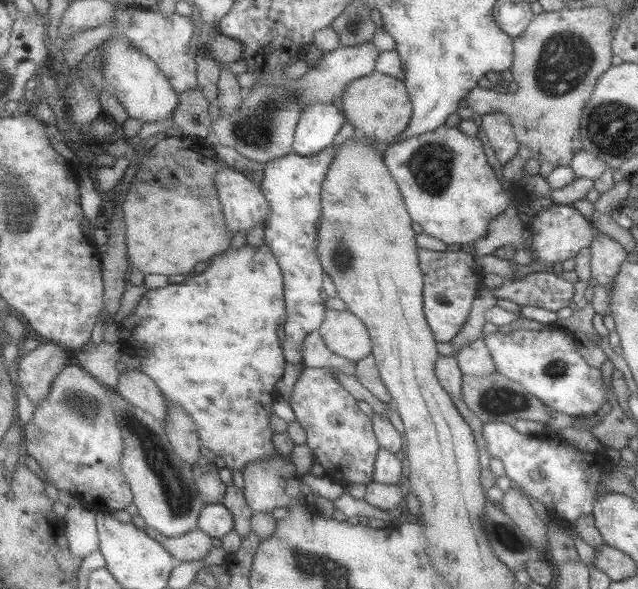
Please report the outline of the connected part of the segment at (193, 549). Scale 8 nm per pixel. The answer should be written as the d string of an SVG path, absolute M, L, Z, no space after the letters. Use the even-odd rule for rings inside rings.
M146 525L146 531L154 536L154 539L163 543L164 547L182 562L203 560L214 549L214 537L200 527L189 534L178 537L164 535L164 533L149 525Z

